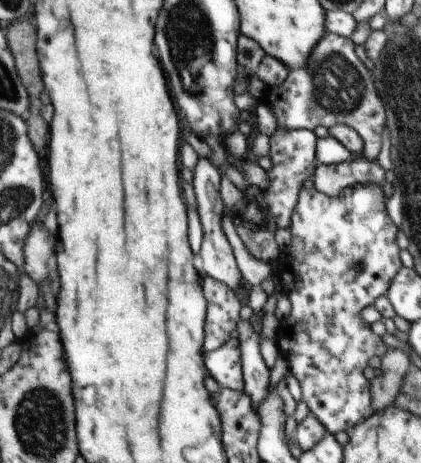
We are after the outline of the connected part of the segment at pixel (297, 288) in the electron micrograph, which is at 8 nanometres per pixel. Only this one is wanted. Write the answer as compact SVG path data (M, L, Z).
M355 185L343 189L337 196L329 196L328 194L320 193L315 187L302 187L298 194L298 201L292 212L291 219L291 241L281 250L280 256L274 265L277 276L280 281L280 288L283 293L289 298L292 307L291 312L282 321L282 326L279 328L279 334L276 336L278 347L282 356L288 362L288 368L291 374L299 382L302 390L302 400L309 407L309 410L319 419L319 422L327 429L327 433L335 435L338 432L350 432L356 425L361 423L370 414L371 410L371 389L370 381L365 377L363 370L368 365L369 358L373 356L382 356L387 352L387 347L381 337L373 331L369 323L361 318L361 311L369 305L373 305L376 298L381 295L386 295L391 281L395 275L401 270L403 265L399 259L399 245L396 243L397 228L393 224L391 217L386 209L385 198L383 198L383 186L381 185Z

